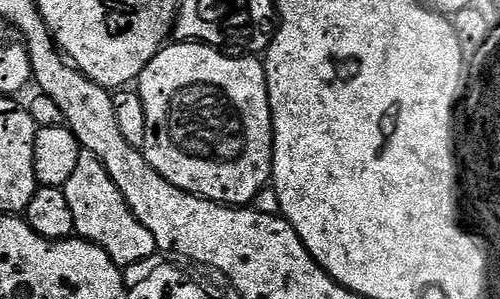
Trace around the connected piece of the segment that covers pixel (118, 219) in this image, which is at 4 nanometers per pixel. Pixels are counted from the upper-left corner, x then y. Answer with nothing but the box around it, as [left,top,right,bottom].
[63,150,158,269]

